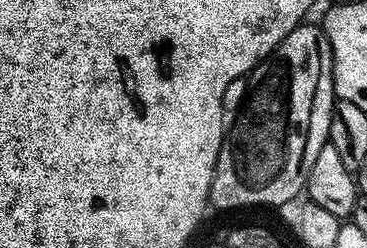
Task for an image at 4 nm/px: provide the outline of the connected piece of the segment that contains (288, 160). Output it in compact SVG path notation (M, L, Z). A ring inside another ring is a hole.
M305 21L299 27L294 28L278 46L272 50L264 60L255 67L247 76L248 83L248 100L240 107L240 112L236 115L236 120L231 120L224 136L224 144L218 153L218 161L214 169L214 177L210 185L208 194L211 206L221 207L222 210L228 211L231 207L280 207L283 203L288 203L296 194L305 190L310 173L310 165L314 165L314 157L318 157L318 149L322 149L324 143L329 142L328 130L330 129L330 117L334 106L334 92L332 89L332 50L328 44L328 39L324 36L323 26L316 27L311 21Z

